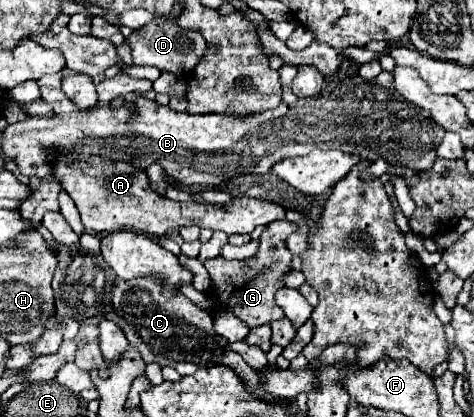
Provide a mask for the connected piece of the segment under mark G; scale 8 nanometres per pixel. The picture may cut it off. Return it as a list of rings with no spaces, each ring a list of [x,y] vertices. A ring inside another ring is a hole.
[[[286,220],[270,222],[262,232],[260,248],[254,258],[244,260],[244,262],[230,262],[230,260],[224,260],[222,256],[206,260],[206,270],[208,270],[210,278],[214,278],[214,294],[210,294],[210,296],[214,296],[216,310],[230,310],[240,320],[244,320],[250,328],[270,324],[270,322],[284,318],[282,310],[274,302],[274,294],[278,288],[284,286],[280,282],[280,278],[286,272],[290,272],[292,252],[286,248],[284,240],[294,230],[296,230],[296,224],[292,224],[292,222],[286,222]]]

